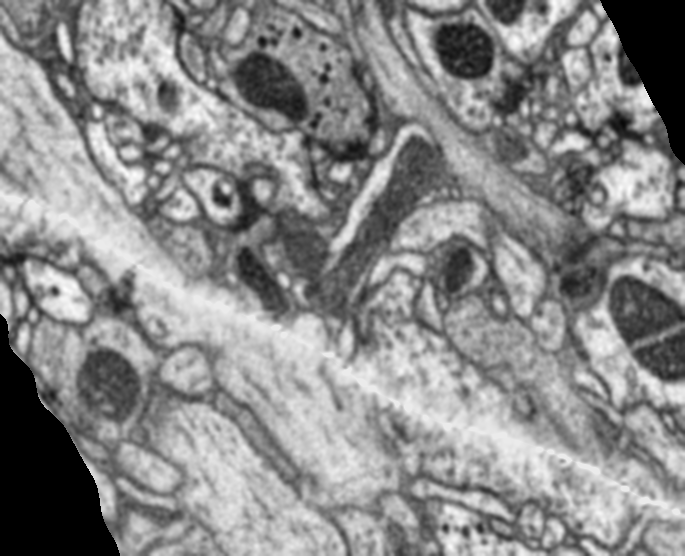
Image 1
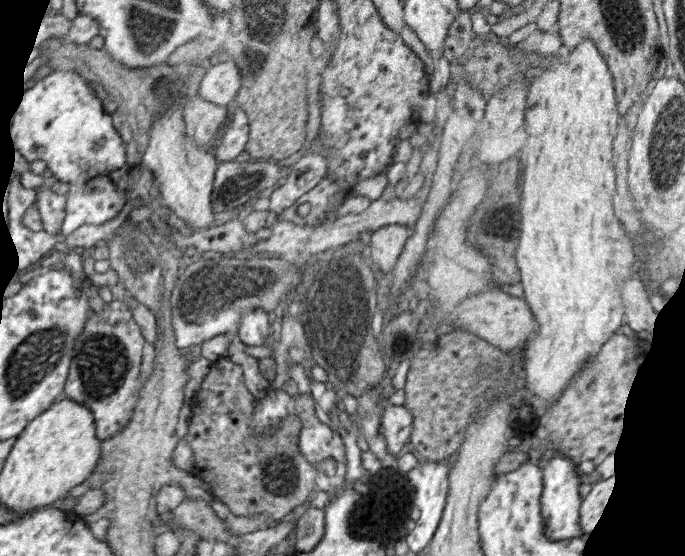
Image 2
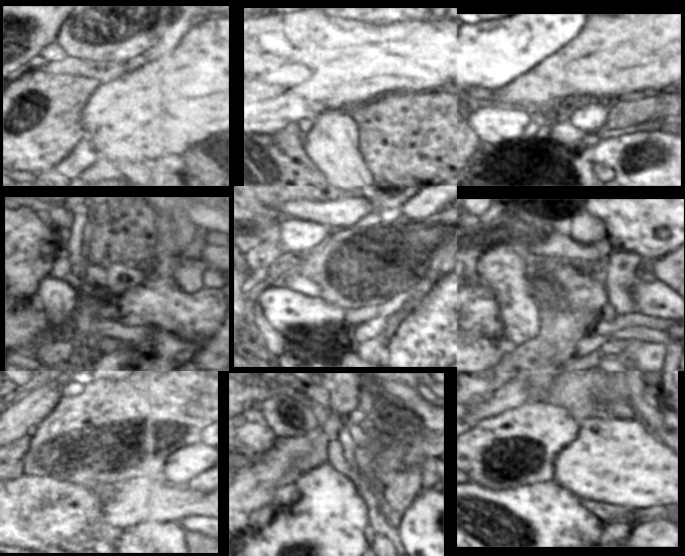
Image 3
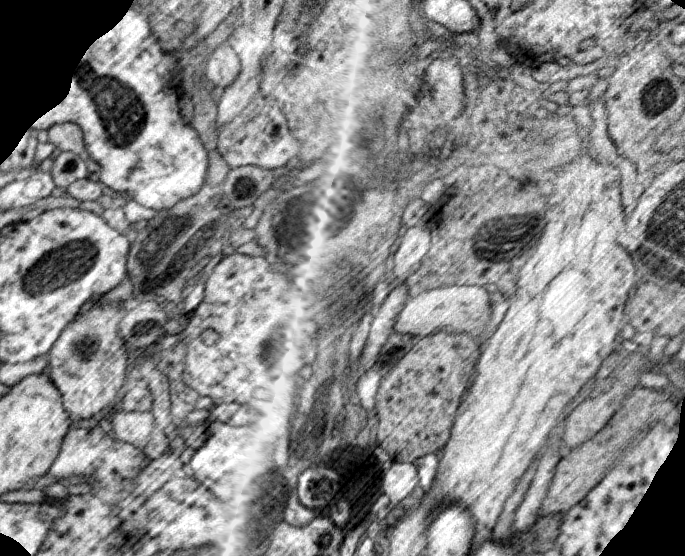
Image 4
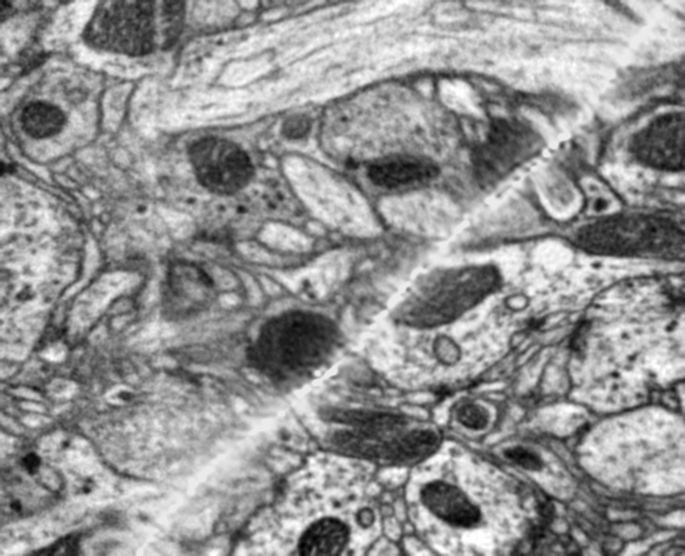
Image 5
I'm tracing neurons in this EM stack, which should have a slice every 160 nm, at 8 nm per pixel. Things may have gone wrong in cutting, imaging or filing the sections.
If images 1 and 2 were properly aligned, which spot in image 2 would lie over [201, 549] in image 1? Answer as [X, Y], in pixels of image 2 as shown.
[629, 193]

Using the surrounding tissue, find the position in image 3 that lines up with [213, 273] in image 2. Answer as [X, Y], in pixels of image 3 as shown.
[369, 398]

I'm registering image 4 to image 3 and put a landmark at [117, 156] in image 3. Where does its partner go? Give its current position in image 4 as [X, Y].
[571, 144]

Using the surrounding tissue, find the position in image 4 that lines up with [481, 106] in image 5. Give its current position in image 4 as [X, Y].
[395, 482]

